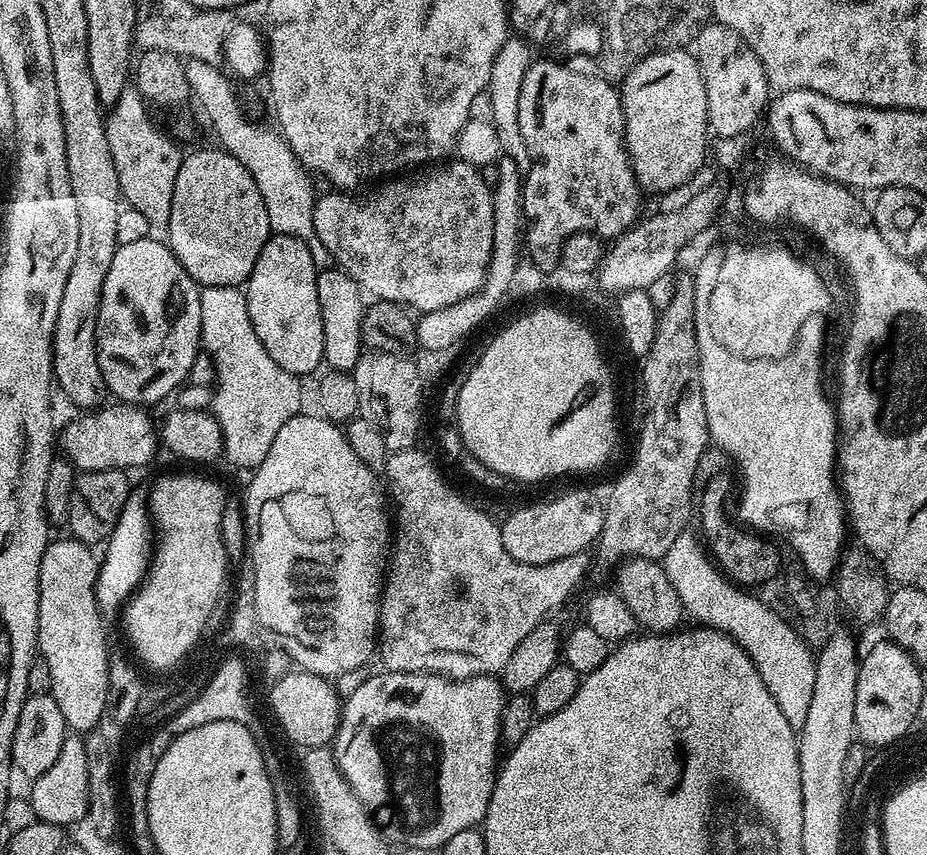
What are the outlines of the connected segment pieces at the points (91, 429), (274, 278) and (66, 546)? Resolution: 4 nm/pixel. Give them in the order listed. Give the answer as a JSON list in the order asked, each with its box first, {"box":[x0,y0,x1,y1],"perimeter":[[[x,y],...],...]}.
[{"box":[58,402,158,472],"perimeter":[[[108,402],[103,406],[85,411],[77,420],[72,420],[64,428],[64,433],[59,433],[58,444],[64,447],[63,455],[70,461],[72,467],[80,472],[97,472],[98,470],[133,470],[148,464],[156,456],[156,444],[158,448],[158,428],[147,416],[143,407],[126,404],[123,402]]]},{"box":[246,234,324,378],"perimeter":[[[272,234],[266,246],[262,246],[262,254],[258,254],[258,262],[254,262],[254,270],[246,285],[248,313],[254,334],[258,334],[258,342],[266,346],[266,354],[270,354],[282,370],[298,378],[305,378],[324,364],[317,271],[306,241]]]},{"box":[36,539,109,734],"perimeter":[[[53,539],[42,554],[38,574],[38,630],[36,647],[50,665],[51,695],[73,733],[87,734],[109,711],[106,621],[96,605],[98,556],[81,540]]]}]

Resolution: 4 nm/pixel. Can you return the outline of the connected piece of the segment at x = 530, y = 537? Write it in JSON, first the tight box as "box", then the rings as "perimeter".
{"box":[500,488,594,564],"perimeter":[[[576,488],[573,492],[564,492],[561,496],[556,496],[553,500],[544,500],[541,504],[528,504],[525,508],[516,508],[509,514],[500,524],[500,537],[502,538],[502,546],[506,550],[506,554],[510,554],[510,558],[514,558],[518,562],[526,562],[527,564],[545,564],[546,562],[558,562],[558,558],[566,558],[570,554],[578,554],[582,550],[580,544],[583,540],[588,540],[594,536],[594,528],[592,532],[592,496],[588,492],[583,492],[582,489]]]}

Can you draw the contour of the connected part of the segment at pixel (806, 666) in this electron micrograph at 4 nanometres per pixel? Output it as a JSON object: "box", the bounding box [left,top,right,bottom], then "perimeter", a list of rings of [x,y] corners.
{"box":[662,534,816,730],"perimeter":[[[691,534],[674,538],[674,546],[670,546],[670,550],[664,555],[662,561],[670,582],[674,582],[674,590],[678,590],[678,598],[682,598],[685,613],[691,619],[692,616],[696,619],[693,621],[731,636],[744,647],[745,652],[754,662],[762,682],[766,682],[774,702],[778,702],[782,714],[786,714],[786,720],[792,724],[792,727],[799,730],[806,722],[806,713],[810,711],[810,696],[814,694],[816,656],[813,649],[809,648],[806,641],[797,634],[795,628],[789,626],[782,618],[778,618],[778,614],[774,614],[774,610],[770,610],[770,606],[766,606],[758,598],[751,596],[749,592],[744,592],[741,588],[733,586],[716,569],[715,564],[706,555],[701,541],[697,540]]]}

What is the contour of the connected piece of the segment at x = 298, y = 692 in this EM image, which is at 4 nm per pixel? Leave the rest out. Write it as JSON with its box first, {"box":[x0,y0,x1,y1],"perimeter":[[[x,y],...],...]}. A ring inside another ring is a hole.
{"box":[272,670,342,749],"perimeter":[[[293,670],[287,672],[281,680],[275,681],[272,688],[272,712],[280,723],[280,728],[296,744],[301,744],[301,749],[322,748],[331,745],[336,738],[336,728],[340,725],[342,713],[342,697],[336,692],[336,685],[331,679],[319,676],[313,672]]]}

